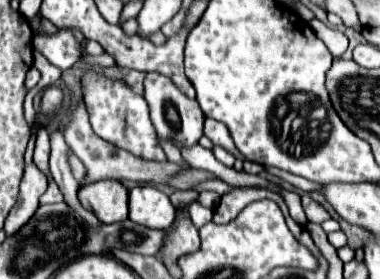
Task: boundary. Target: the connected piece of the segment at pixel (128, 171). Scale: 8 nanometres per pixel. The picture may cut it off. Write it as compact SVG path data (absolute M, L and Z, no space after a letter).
M80 100L74 104L72 108L72 116L70 116L70 122L66 124L64 128L64 136L66 136L66 142L68 146L72 148L72 152L76 156L86 156L86 160L82 158L82 162L86 164L86 178L82 184L90 184L90 182L96 182L96 180L104 180L104 178L114 178L114 180L134 180L134 182L154 182L154 184L166 184L166 180L176 174L176 170L182 170L182 166L174 164L174 162L144 162L142 158L136 158L132 154L128 154L126 150L120 150L116 146L112 146L110 142L104 142L102 138L98 138L90 126L90 120L88 120L88 110L86 110L86 104Z

